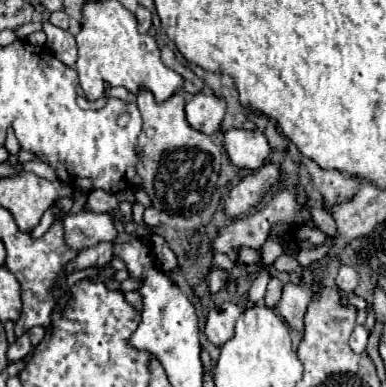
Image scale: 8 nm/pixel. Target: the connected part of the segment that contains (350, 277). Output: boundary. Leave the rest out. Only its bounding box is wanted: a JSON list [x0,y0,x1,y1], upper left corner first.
[335,266,359,292]

